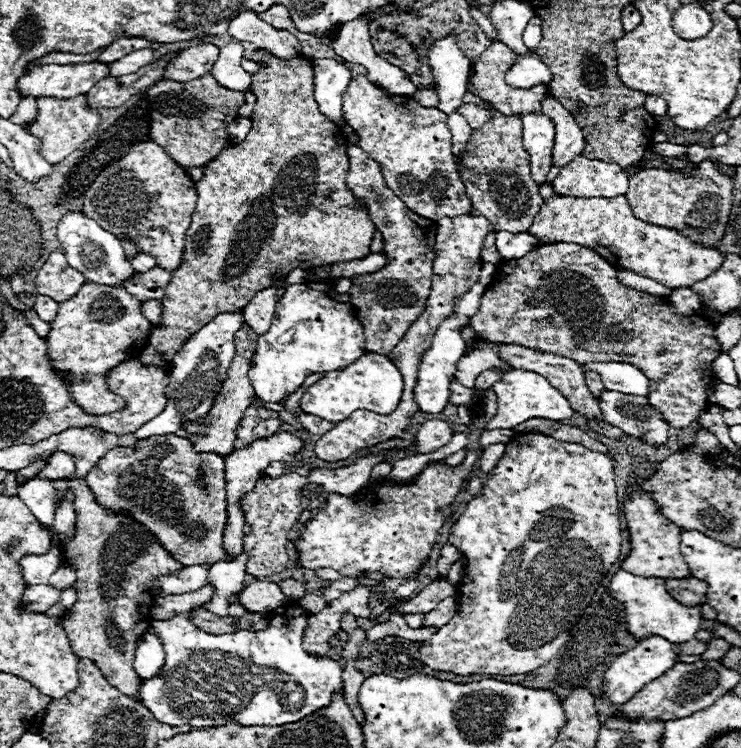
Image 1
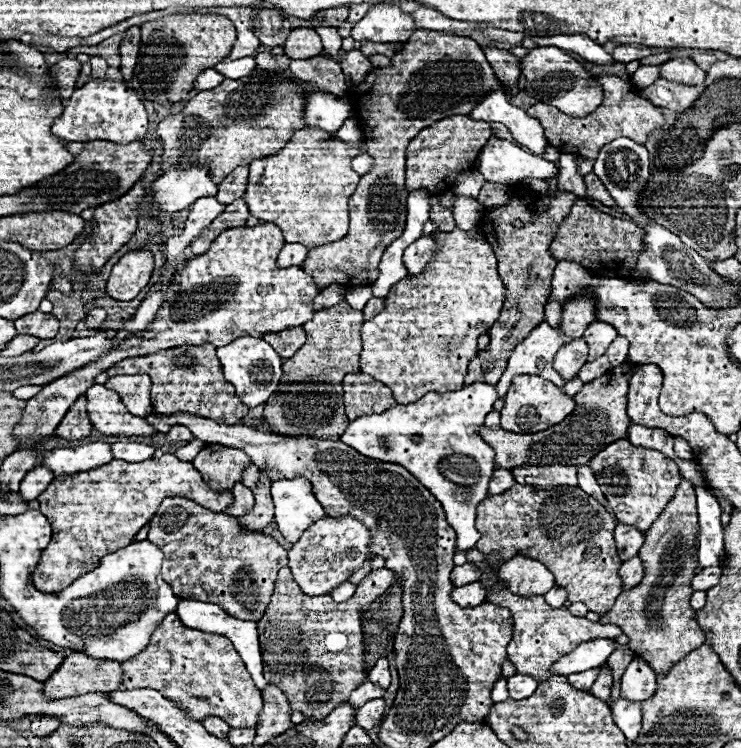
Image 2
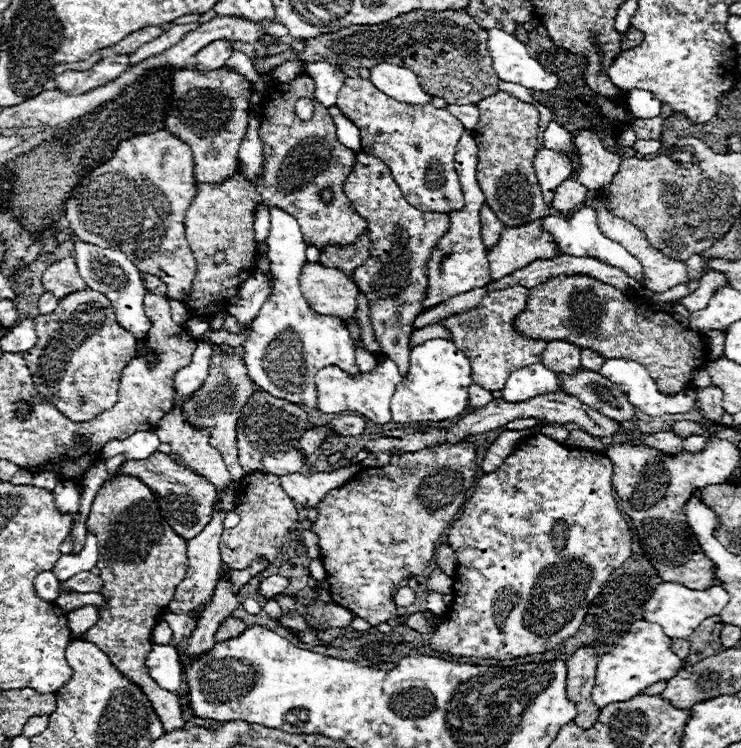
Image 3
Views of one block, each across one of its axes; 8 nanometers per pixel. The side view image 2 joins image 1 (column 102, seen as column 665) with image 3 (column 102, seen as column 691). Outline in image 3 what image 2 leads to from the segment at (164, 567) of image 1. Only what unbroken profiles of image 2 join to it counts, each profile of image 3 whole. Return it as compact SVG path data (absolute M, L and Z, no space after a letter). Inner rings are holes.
M128 476L106 480L100 486L100 490L92 502L88 520L86 520L86 530L98 538L100 556L98 556L96 568L98 568L98 576L104 578L102 580L104 586L100 588L100 594L104 594L108 604L102 608L96 606L100 622L96 622L88 632L84 632L84 636L80 640L96 644L112 660L112 664L116 664L118 672L124 678L132 680L146 694L146 698L152 702L160 722L164 722L166 732L184 728L186 720L182 718L182 706L180 706L178 696L168 690L160 690L160 686L156 686L156 682L152 682L152 678L148 678L148 668L144 664L144 658L146 658L148 650L152 648L152 630L154 630L156 622L160 620L162 610L172 600L176 586L182 582L184 572L188 570L186 542L160 516L160 510L156 506L156 496L140 480L128 478Z

